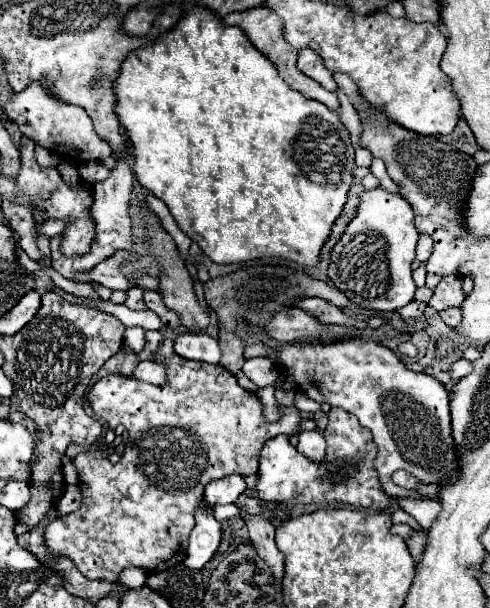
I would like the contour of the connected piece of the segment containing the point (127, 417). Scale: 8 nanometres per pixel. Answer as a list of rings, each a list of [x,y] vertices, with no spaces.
[[[166,338],[159,350],[157,351],[153,361],[161,362],[167,366],[167,384],[163,386],[155,386],[155,384],[149,384],[149,382],[141,382],[133,376],[123,376],[123,374],[109,374],[105,378],[101,378],[89,392],[89,402],[91,402],[91,408],[93,412],[107,422],[107,426],[111,430],[115,430],[115,426],[125,426],[125,432],[127,432],[127,440],[125,440],[125,452],[121,456],[121,460],[117,464],[112,464],[107,458],[103,456],[102,460],[98,460],[96,456],[76,456],[72,461],[77,472],[79,472],[79,486],[81,486],[81,494],[83,494],[83,502],[81,502],[81,508],[51,522],[45,530],[45,542],[49,546],[49,550],[53,554],[63,554],[63,556],[69,556],[75,566],[79,568],[79,572],[83,576],[87,576],[89,580],[111,580],[111,582],[117,582],[121,572],[125,568],[143,568],[147,574],[151,572],[163,572],[179,562],[185,560],[185,554],[187,554],[187,540],[189,540],[189,534],[193,530],[193,524],[195,524],[195,512],[197,508],[201,506],[203,502],[203,490],[209,482],[213,480],[221,480],[225,476],[231,476],[231,474],[239,474],[239,476],[255,476],[259,472],[259,452],[263,448],[263,444],[269,440],[269,438],[275,438],[279,434],[285,434],[285,436],[291,436],[299,430],[299,424],[303,420],[301,412],[295,408],[295,406],[283,406],[279,404],[279,412],[281,412],[281,418],[277,422],[265,422],[263,420],[263,402],[259,400],[259,396],[255,392],[249,392],[245,388],[241,388],[237,384],[237,378],[225,370],[221,364],[207,364],[207,362],[195,362],[195,360],[187,360],[180,357],[174,352],[173,341]]]

